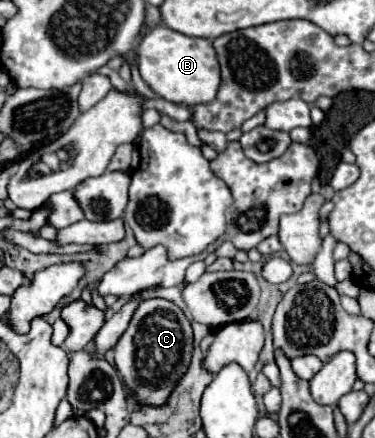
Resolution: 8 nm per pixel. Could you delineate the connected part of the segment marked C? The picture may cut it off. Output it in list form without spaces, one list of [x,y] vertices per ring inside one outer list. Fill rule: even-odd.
[[[167,299],[141,301],[127,331],[115,345],[115,367],[127,391],[127,399],[139,407],[165,405],[177,381],[185,375],[191,355],[193,331],[183,311]]]

